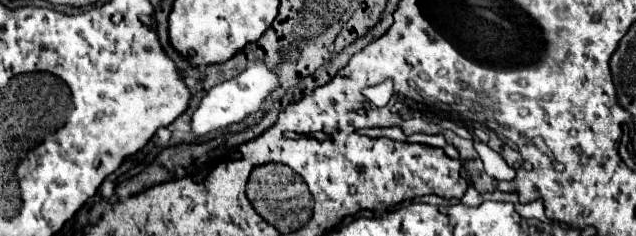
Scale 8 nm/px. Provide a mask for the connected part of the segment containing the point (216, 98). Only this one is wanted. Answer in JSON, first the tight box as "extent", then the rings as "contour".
{"extent":[191,59,281,137],"contour":[[[257,59],[253,61],[241,75],[223,81],[219,85],[215,85],[201,101],[201,105],[197,107],[197,111],[193,113],[191,119],[191,131],[197,137],[203,137],[211,131],[217,131],[221,127],[229,127],[233,123],[241,123],[245,117],[249,117],[251,113],[261,111],[261,103],[265,103],[265,99],[281,85],[281,77],[279,73],[267,65],[265,59]]]}

